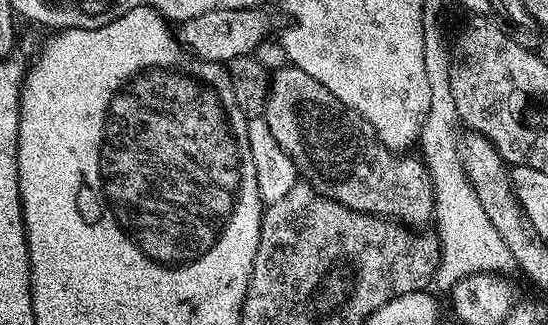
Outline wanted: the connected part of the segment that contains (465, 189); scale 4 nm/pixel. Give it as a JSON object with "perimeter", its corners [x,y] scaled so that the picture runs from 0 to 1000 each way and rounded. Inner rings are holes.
{"perimeter":[[[781,105],[781,163],[774,169],[774,194],[777,249],[785,258],[785,314],[766,397],[763,452],[766,449],[774,520],[788,548],[792,708],[803,738],[799,831],[805,846],[832,843],[830,849],[920,837],[925,818],[936,815],[931,775],[923,751],[916,751],[916,726],[901,714],[901,695],[880,652],[880,628],[861,569],[854,563],[839,502],[834,357],[828,295],[821,283],[819,163],[814,129],[796,129],[796,105]]]}

